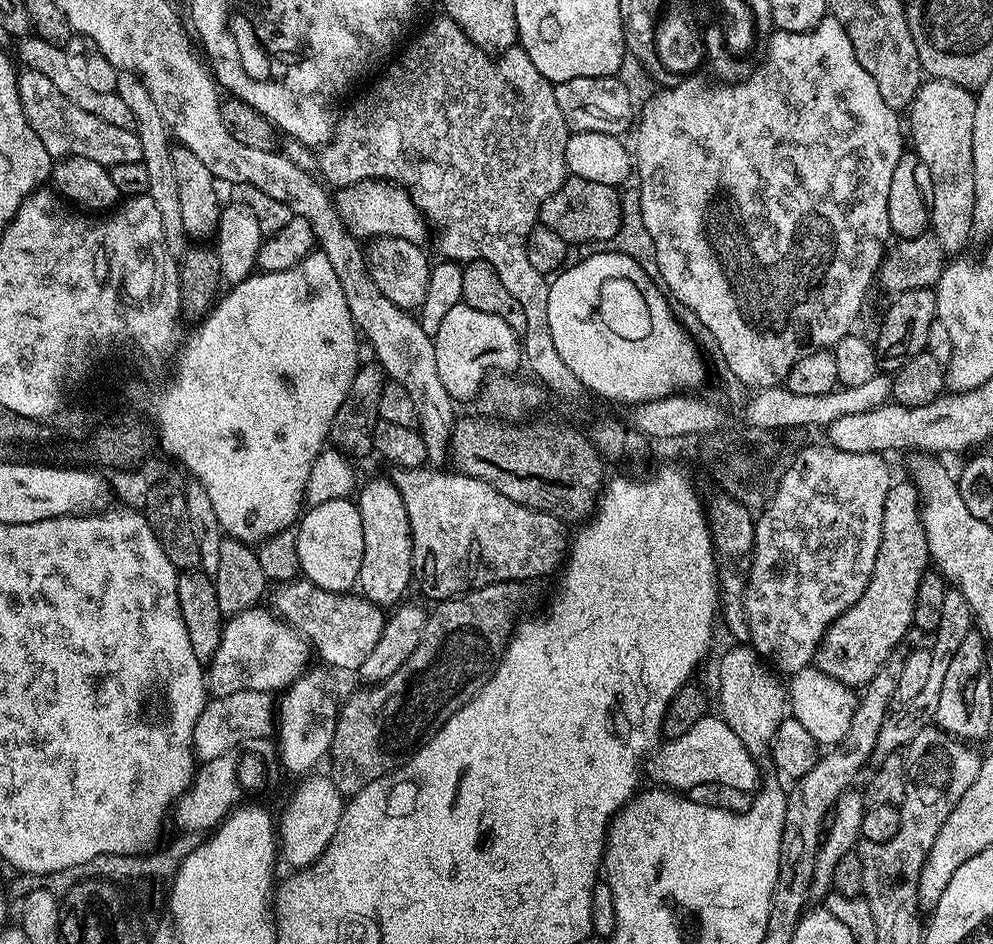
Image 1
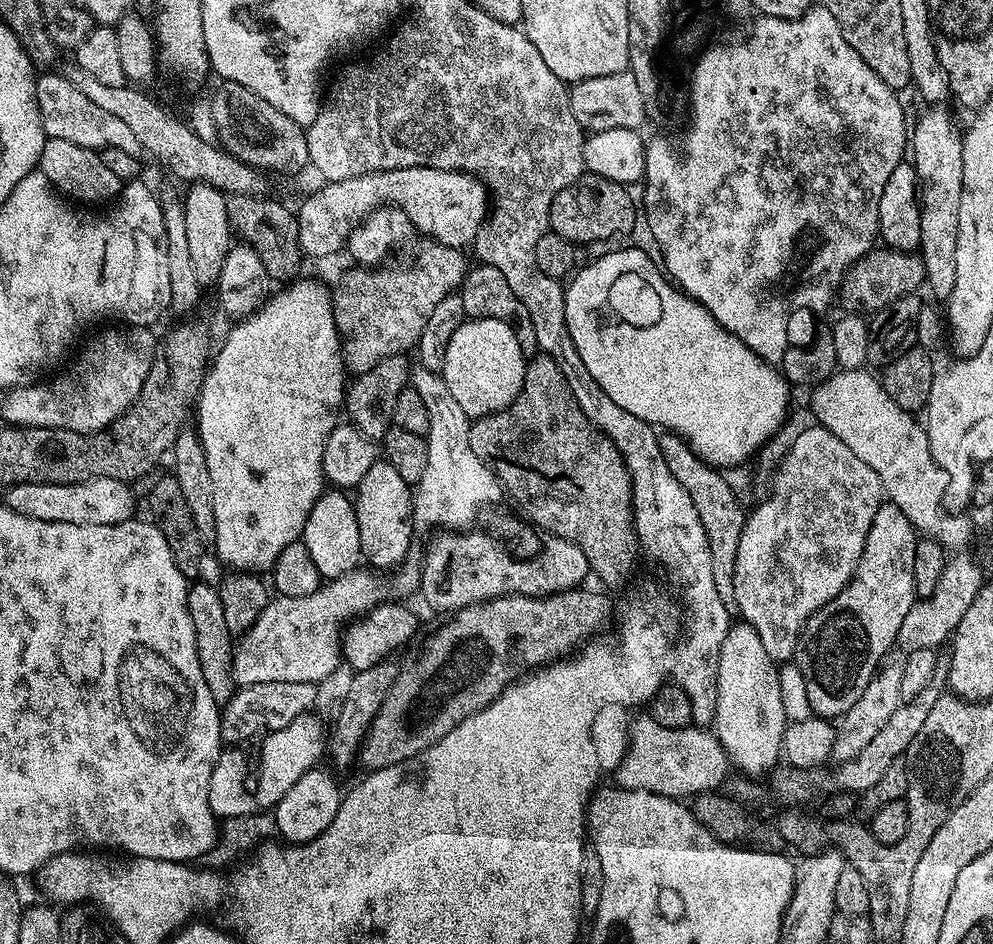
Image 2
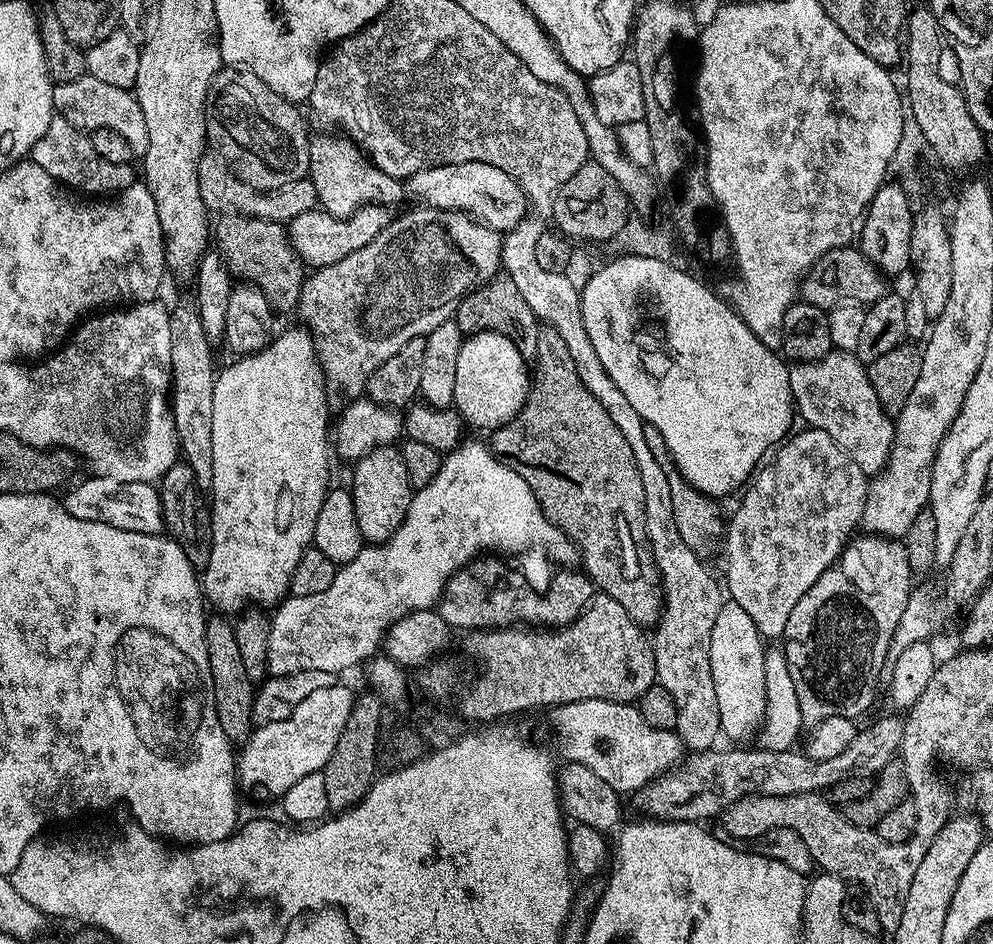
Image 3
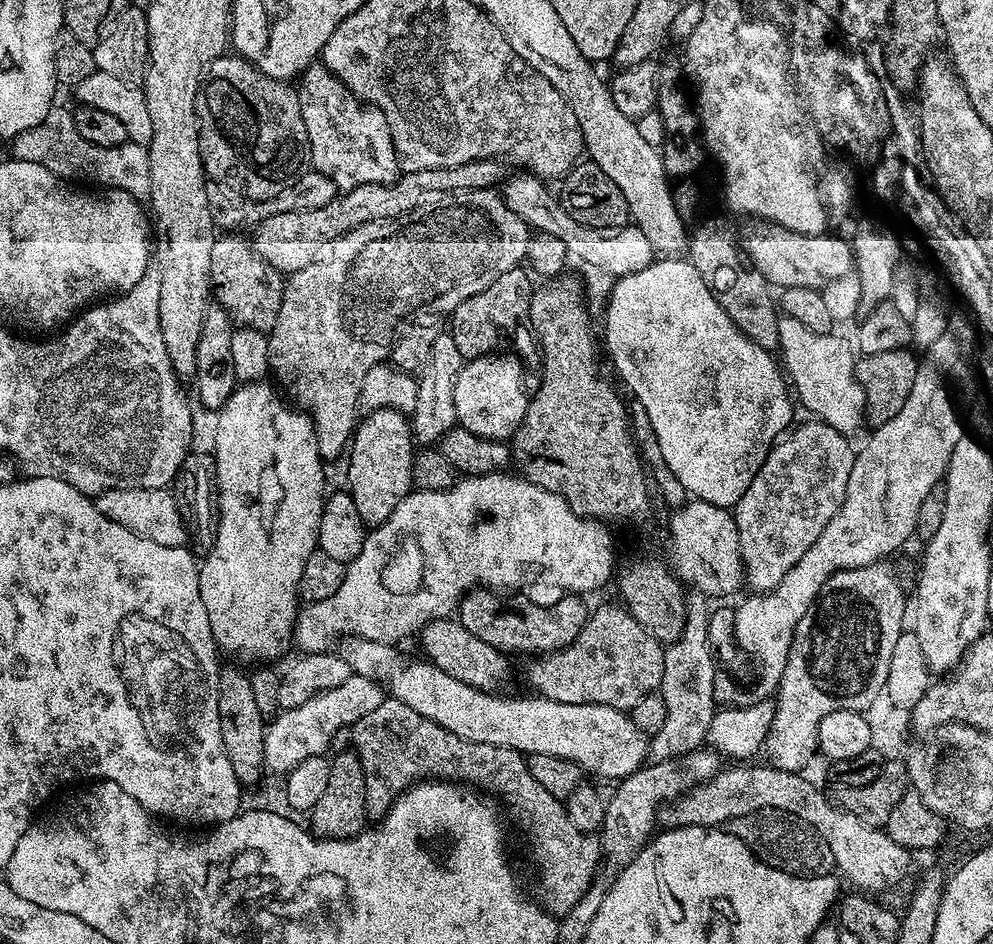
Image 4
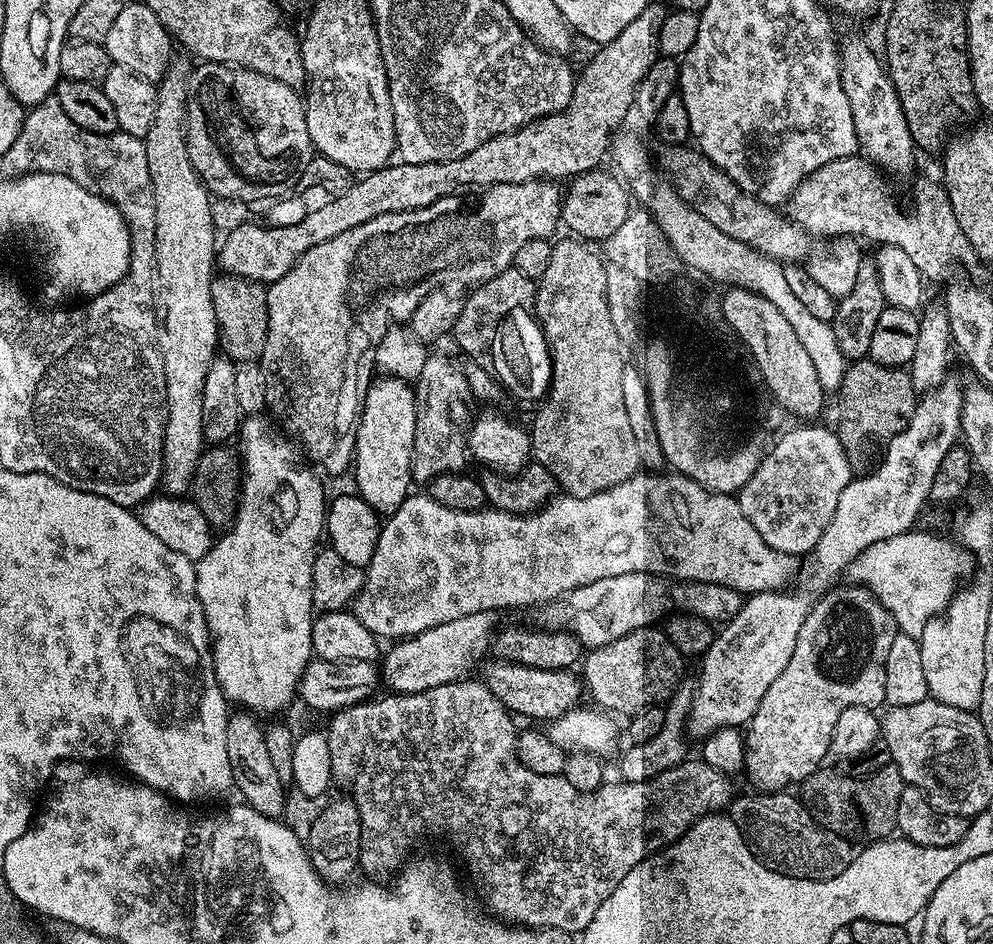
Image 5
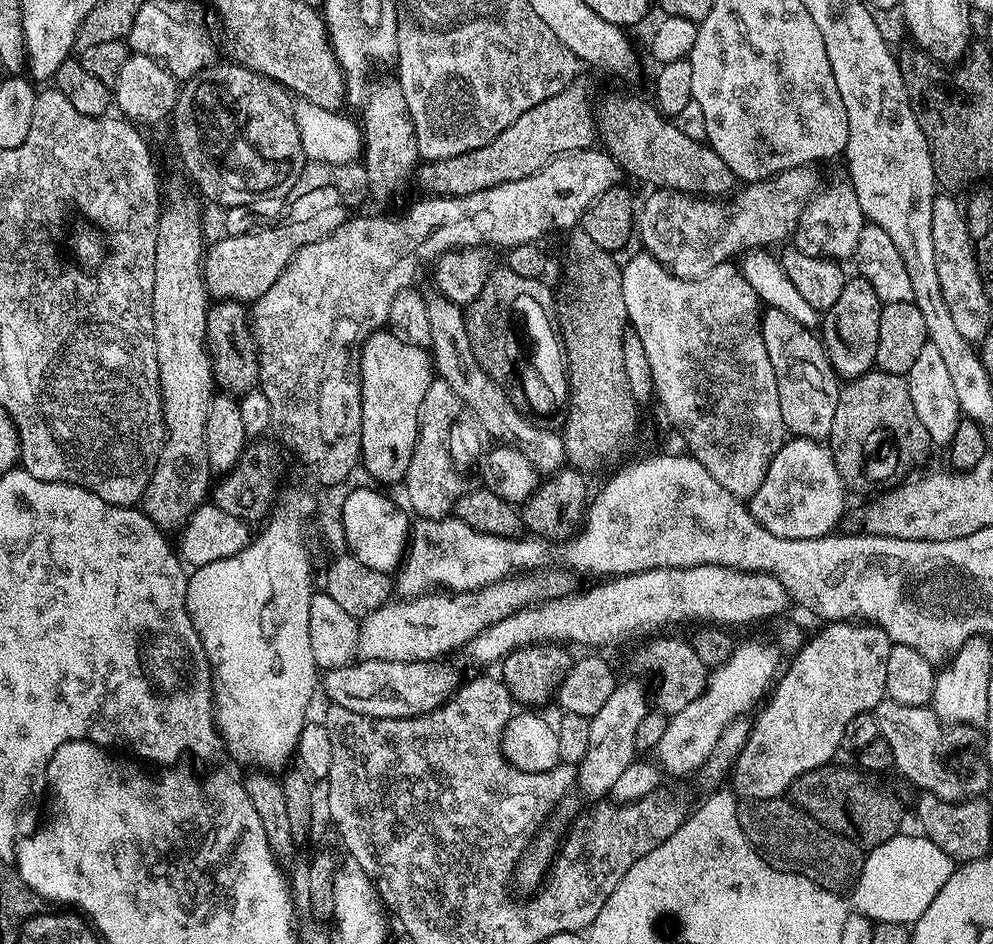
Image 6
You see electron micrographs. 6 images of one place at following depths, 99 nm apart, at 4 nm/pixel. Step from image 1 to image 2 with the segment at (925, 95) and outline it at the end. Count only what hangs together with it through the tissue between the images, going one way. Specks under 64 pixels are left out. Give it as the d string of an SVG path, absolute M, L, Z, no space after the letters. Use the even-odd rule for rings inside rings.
M932 106L917 118L910 128L910 163L916 170L918 195L920 197L920 218L922 220L918 255L924 263L924 284L940 302L947 301L954 290L957 268L954 266L954 245L958 243L958 198L962 196L962 132L952 121L944 106Z

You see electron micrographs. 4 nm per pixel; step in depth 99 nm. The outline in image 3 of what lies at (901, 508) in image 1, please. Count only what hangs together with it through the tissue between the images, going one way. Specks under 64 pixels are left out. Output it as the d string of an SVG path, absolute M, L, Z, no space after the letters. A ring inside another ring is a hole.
M860 534L849 539L845 543L837 561L832 567L827 568L823 574L808 587L808 592L790 610L790 618L786 618L786 630L783 635L784 654L786 662L789 664L790 675L794 680L794 687L797 690L798 702L801 703L801 718L805 725L811 726L822 722L822 718L827 716L850 716L860 718L860 715L872 704L872 695L876 692L876 679L880 676L880 671L885 671L888 660L888 647L894 638L894 630L898 626L898 618L902 618L902 610L906 610L906 602L910 598L914 587L914 573L907 562L904 541L900 538L890 536L877 536L875 534Z

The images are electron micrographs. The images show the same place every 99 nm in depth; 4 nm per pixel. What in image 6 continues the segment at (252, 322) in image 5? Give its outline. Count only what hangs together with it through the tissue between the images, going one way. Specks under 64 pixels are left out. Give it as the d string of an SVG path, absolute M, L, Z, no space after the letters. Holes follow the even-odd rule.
M217 300L208 309L206 343L212 359L212 379L224 394L243 394L253 391L260 379L260 358L256 341L252 339L250 312L241 301Z

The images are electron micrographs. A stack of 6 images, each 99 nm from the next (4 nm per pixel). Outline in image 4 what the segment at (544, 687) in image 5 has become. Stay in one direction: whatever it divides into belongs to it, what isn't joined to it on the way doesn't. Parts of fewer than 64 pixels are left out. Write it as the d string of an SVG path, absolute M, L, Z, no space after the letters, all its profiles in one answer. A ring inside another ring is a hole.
M459 619L435 620L420 629L419 640L420 648L424 651L423 659L427 663L438 666L438 670L446 670L450 678L458 678L458 682L466 682L466 686L496 694L508 680L509 657L487 642L482 642L482 638L474 638L474 634L470 634Z

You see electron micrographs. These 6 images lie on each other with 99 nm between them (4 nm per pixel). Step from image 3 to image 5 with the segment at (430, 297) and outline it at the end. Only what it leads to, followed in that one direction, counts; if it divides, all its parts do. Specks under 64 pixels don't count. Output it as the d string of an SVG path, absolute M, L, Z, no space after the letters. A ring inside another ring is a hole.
M548 178L539 180L527 180L521 184L492 184L489 188L483 189L479 194L457 194L438 198L430 206L421 208L411 208L408 212L391 212L382 214L378 218L370 218L370 222L362 222L362 226L354 226L354 230L346 230L346 234L338 234L338 238L330 238L302 254L302 258L282 278L278 278L272 284L267 285L268 289L268 333L266 334L266 346L264 355L260 357L258 363L266 374L266 408L274 417L275 423L299 447L305 457L313 465L321 464L330 475L336 476L339 472L344 472L353 467L356 455L356 435L360 425L360 411L364 408L364 399L368 393L370 375L364 363L369 363L370 357L376 351L376 347L381 342L388 329L397 322L408 322L412 319L412 312L419 306L425 295L433 291L437 286L448 286L455 280L461 280L467 286L475 286L484 281L502 274L507 268L514 265L514 254L526 242L534 238L548 238L553 234L556 224L562 220L562 188L559 183Z

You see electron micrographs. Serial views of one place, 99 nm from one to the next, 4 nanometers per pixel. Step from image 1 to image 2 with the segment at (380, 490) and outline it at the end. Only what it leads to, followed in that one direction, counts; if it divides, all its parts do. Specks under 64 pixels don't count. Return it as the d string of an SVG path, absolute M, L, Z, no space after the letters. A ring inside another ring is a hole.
M380 458L363 475L360 484L354 488L354 494L361 557L365 561L369 560L373 569L395 569L409 559L411 553L408 551L412 548L412 532L414 533L413 489L401 478L398 470L394 470L394 466Z

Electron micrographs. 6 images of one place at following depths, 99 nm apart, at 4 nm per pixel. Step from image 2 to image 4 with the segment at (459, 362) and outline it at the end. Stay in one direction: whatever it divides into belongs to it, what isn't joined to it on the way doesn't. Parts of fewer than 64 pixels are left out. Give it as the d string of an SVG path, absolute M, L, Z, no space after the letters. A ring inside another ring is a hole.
M489 354L467 361L454 386L457 425L482 440L504 442L513 436L524 420L530 399L529 393L524 393L523 367L525 365L512 354Z

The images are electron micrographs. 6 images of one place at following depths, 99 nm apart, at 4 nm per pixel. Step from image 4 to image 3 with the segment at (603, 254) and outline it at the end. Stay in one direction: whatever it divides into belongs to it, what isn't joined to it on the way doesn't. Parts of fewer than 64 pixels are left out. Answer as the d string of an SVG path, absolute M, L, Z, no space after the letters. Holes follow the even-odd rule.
M477 160L418 170L413 176L407 177L406 192L409 197L417 196L420 199L417 201L427 207L465 212L473 220L479 220L501 234L519 226L530 212L530 201L513 176L506 174L506 170L498 170L498 166Z

